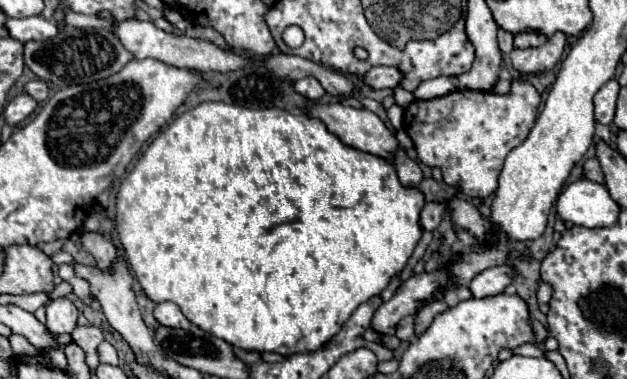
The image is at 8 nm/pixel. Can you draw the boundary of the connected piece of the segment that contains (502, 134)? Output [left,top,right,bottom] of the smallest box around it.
[404,78,540,198]

